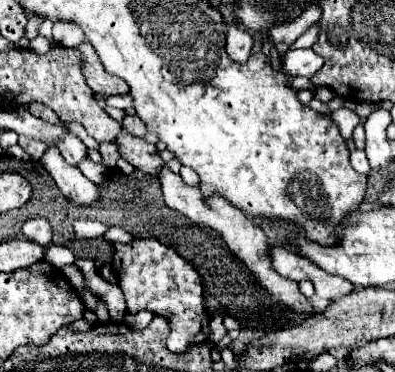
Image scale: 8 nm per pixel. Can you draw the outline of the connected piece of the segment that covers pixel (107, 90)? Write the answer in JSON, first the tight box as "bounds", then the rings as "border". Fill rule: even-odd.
{"bounds":[76,42,128,96],"border":[[[82,42],[80,46],[76,46],[76,50],[80,50],[82,58],[84,58],[84,78],[86,84],[102,96],[112,96],[112,94],[128,94],[128,86],[122,78],[116,78],[114,74],[108,74],[100,62],[100,58],[96,56],[94,48],[90,46],[90,42]]]}

